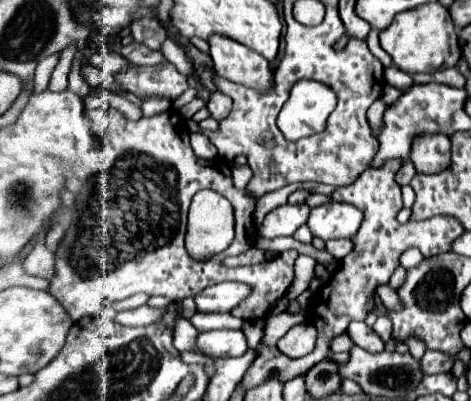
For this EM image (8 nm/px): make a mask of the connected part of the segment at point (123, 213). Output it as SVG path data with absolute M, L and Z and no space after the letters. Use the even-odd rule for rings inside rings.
M109 109L109 117L109 127L125 127L125 135L133 135L133 147L129 147L125 155L119 155L119 159L123 159L121 167L113 163L113 173L97 175L97 187L101 187L101 215L93 215L93 231L85 231L81 207L73 209L67 235L55 253L55 277L51 279L49 293L57 297L69 317L77 321L87 315L97 315L103 301L121 301L135 293L163 295L177 303L185 297L193 297L207 285L239 281L251 287L251 295L231 313L247 321L267 317L271 303L279 301L293 283L293 263L299 253L295 250L281 252L278 258L261 263L265 267L251 265L229 269L221 265L225 257L239 255L253 245L255 199L247 189L237 189L233 185L229 163L199 159L189 145L185 121L179 115L175 117L173 111L127 121L119 111ZM171 117L175 117L175 125ZM127 155L139 157L139 163L145 163L145 167L135 167L137 159L129 159L125 165ZM201 189L221 193L235 209L235 239L231 247L207 261L195 261L183 247L189 201Z

